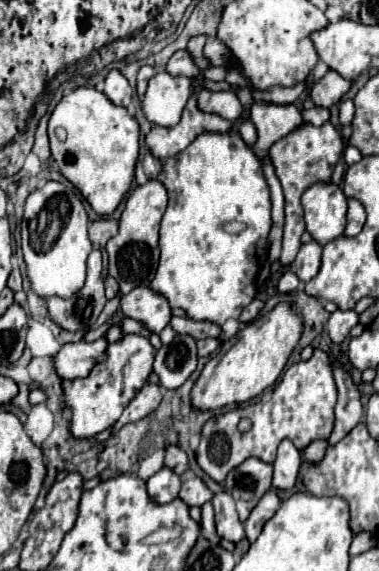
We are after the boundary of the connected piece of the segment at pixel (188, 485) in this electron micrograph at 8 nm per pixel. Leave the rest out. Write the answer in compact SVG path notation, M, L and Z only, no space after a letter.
M198 476L188 478L180 490L180 500L184 500L188 506L202 506L204 502L212 500L212 496L214 494L206 488L206 484Z

